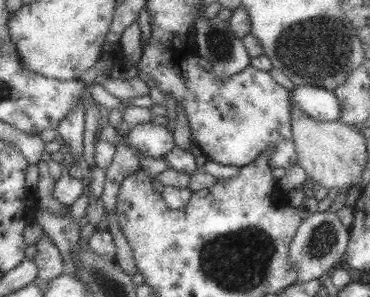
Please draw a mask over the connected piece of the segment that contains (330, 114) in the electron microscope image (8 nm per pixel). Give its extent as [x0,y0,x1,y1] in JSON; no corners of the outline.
[290,86,341,122]

